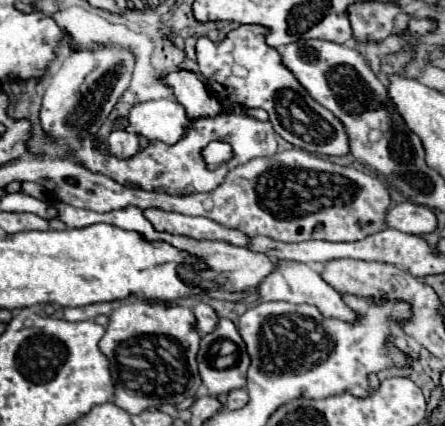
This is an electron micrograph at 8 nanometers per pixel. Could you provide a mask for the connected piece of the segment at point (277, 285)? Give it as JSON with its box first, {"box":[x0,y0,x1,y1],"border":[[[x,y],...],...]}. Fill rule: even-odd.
{"box":[254,261,356,321],"border":[[[278,261],[274,265],[272,273],[268,277],[264,277],[254,289],[260,297],[260,301],[308,303],[308,305],[316,305],[324,317],[334,317],[334,319],[342,319],[342,321],[356,319],[356,313],[352,309],[346,309],[346,303],[342,301],[340,293],[334,287],[326,285],[326,281],[322,281],[322,277],[318,277],[318,273],[312,267],[302,265],[298,261]]]}

